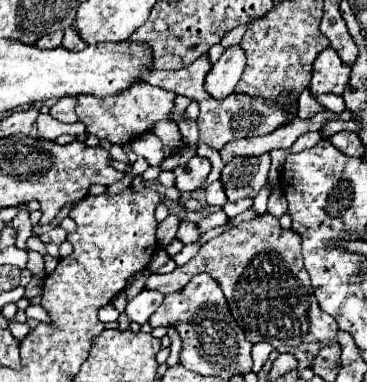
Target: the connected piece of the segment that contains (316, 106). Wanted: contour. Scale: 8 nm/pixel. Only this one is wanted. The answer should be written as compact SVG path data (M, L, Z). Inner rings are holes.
M306 89L306 91L300 93L300 97L298 97L298 117L308 119L308 117L312 117L314 113L318 113L318 111L322 111L322 109L324 109L324 107L312 97L310 89Z

